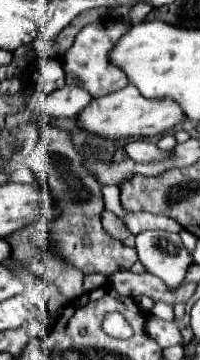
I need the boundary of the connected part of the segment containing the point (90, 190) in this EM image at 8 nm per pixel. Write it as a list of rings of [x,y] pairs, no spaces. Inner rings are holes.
[[[41,126],[41,140],[35,148],[35,152],[27,158],[27,166],[35,172],[37,180],[43,182],[45,186],[49,186],[49,190],[53,192],[57,206],[61,208],[61,216],[51,224],[51,252],[55,252],[57,256],[63,256],[63,260],[67,260],[69,264],[73,264],[75,268],[79,268],[83,274],[103,274],[103,276],[113,276],[115,272],[121,270],[129,270],[135,262],[137,262],[137,252],[133,248],[123,246],[119,240],[111,238],[103,226],[101,226],[101,212],[103,212],[103,196],[101,196],[101,186],[97,184],[97,180],[85,170],[81,168],[81,154],[75,152],[73,140],[69,136],[67,130],[57,128],[57,126]]]

